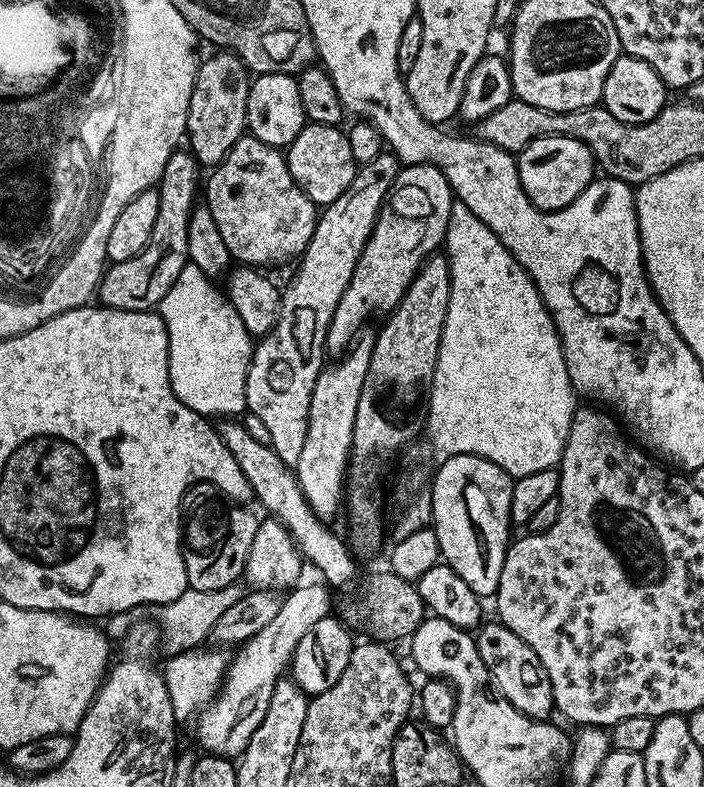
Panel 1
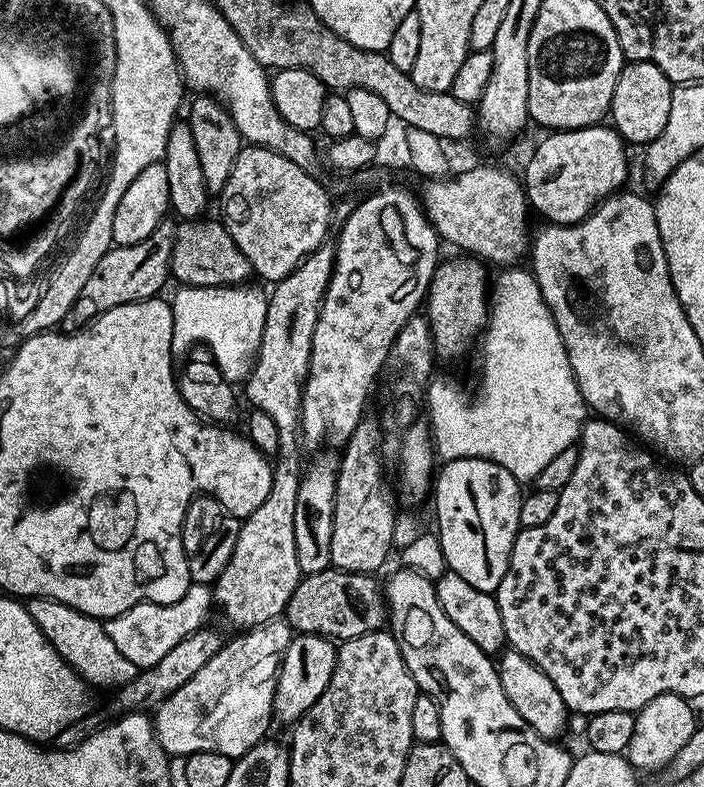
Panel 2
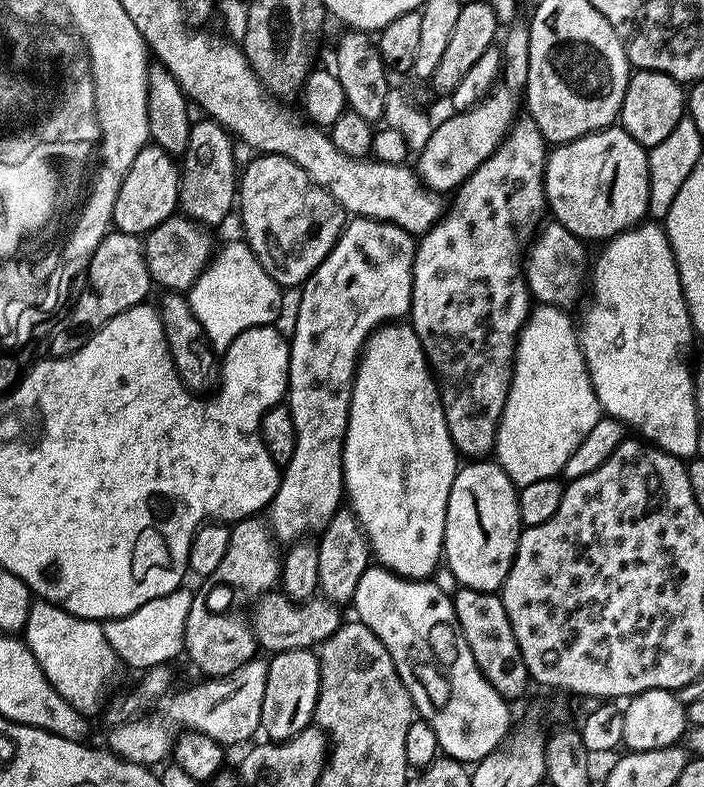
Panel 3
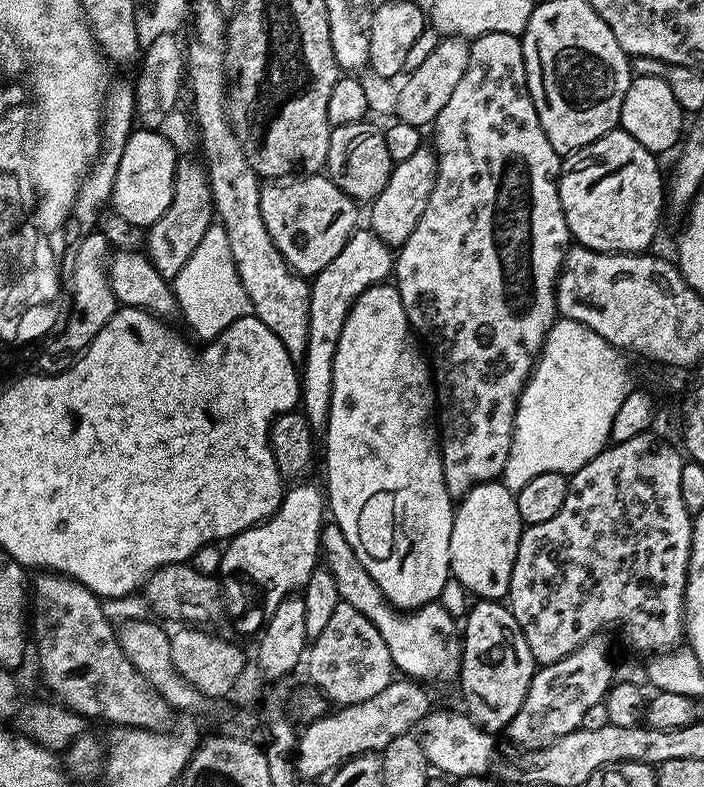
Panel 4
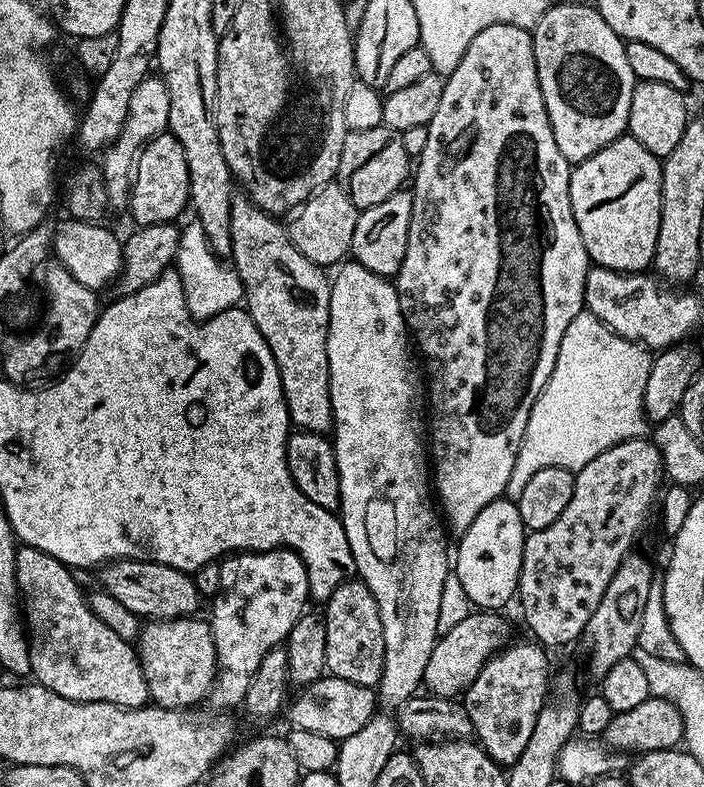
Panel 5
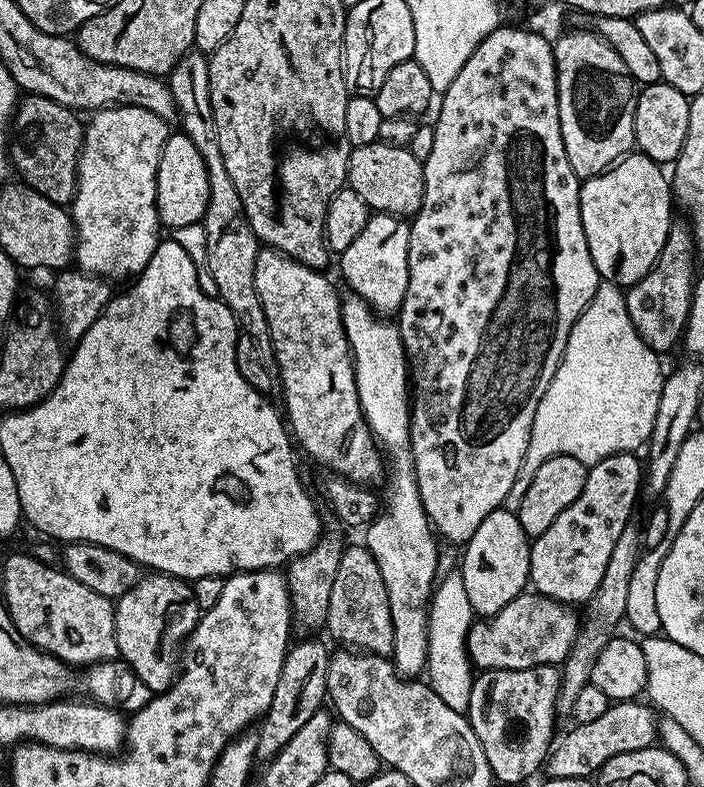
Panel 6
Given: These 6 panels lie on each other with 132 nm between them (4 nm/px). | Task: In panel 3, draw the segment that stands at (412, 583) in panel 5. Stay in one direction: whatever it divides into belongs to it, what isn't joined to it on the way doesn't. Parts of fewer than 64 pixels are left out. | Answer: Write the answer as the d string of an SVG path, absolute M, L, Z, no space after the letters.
M393 322L382 324L369 336L360 354L360 362L356 365L356 377L352 383L352 397L350 398L350 414L346 426L344 439L344 491L350 511L356 515L356 521L363 528L368 537L368 546L377 565L389 568L398 576L408 580L426 580L441 567L444 554L444 531L446 530L446 506L450 502L450 486L454 486L454 478L458 471L458 453L452 435L446 422L444 407L440 401L440 385L432 374L432 365L428 362L428 355L424 353L422 342L418 334L412 329L411 323Z

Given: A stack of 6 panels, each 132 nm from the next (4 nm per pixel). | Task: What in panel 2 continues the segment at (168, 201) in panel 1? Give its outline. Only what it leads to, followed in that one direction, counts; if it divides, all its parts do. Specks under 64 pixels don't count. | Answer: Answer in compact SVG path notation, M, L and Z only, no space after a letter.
M165 222L157 226L154 234L137 244L127 246L113 246L94 266L94 274L86 286L82 286L82 294L74 302L68 312L67 323L72 326L88 326L95 321L97 316L104 312L114 310L114 306L134 304L139 300L151 300L159 297L164 288L164 283L169 282L172 247L175 245L177 225Z

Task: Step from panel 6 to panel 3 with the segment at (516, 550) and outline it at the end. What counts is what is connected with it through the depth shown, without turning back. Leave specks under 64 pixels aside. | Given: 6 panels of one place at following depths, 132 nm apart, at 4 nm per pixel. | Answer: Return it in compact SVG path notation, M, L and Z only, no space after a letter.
M468 462L457 471L454 486L450 486L450 502L446 506L446 530L444 531L444 554L446 567L452 571L457 585L473 588L479 592L499 593L516 556L522 525L518 510L518 488L503 468L495 462Z

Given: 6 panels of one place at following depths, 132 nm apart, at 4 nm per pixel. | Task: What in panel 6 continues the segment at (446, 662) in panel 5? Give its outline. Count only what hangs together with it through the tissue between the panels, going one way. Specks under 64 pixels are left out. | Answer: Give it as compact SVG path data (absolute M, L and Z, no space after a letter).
M525 590L506 602L498 614L473 623L468 631L468 659L480 670L526 670L547 664L560 666L570 654L581 627L582 620L575 607L541 596L535 590Z

